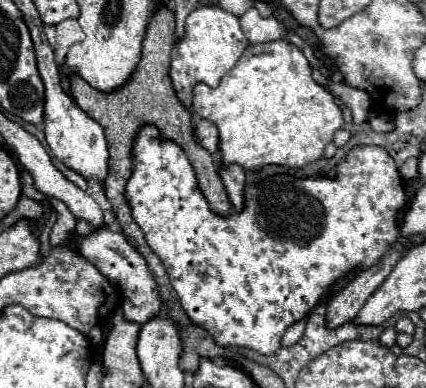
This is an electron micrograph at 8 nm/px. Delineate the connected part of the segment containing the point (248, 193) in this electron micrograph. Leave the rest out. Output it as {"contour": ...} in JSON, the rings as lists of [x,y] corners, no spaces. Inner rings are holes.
{"contour":[[[143,126],[139,130],[139,136],[137,136],[135,146],[133,146],[133,176],[127,182],[127,200],[131,204],[135,222],[141,226],[141,230],[145,234],[147,244],[163,260],[163,264],[167,268],[167,274],[169,274],[169,280],[171,280],[171,286],[175,288],[175,292],[179,296],[179,302],[181,302],[183,310],[189,314],[191,322],[197,324],[197,326],[203,326],[213,336],[217,346],[223,346],[223,348],[241,346],[241,348],[251,348],[251,350],[255,350],[259,354],[273,354],[277,348],[281,348],[281,336],[285,334],[285,330],[289,326],[293,326],[295,322],[305,320],[307,314],[317,306],[321,296],[329,290],[329,286],[337,278],[345,276],[349,270],[353,270],[357,266],[369,268],[369,266],[377,264],[379,258],[389,250],[389,246],[395,240],[403,240],[401,234],[399,234],[397,222],[395,222],[395,214],[405,204],[405,192],[403,192],[401,176],[399,176],[399,170],[397,170],[393,158],[383,148],[359,146],[359,148],[353,148],[347,154],[347,160],[337,166],[337,174],[339,176],[335,180],[329,180],[329,178],[297,180],[291,174],[277,174],[277,176],[265,178],[257,186],[249,186],[247,184],[245,186],[245,208],[243,208],[243,212],[239,212],[239,214],[233,212],[227,218],[223,218],[223,216],[217,216],[217,214],[211,212],[207,200],[203,198],[201,190],[197,188],[195,172],[193,172],[187,156],[185,156],[185,152],[175,142],[161,140],[161,134],[159,134],[159,130],[155,126]]]}

